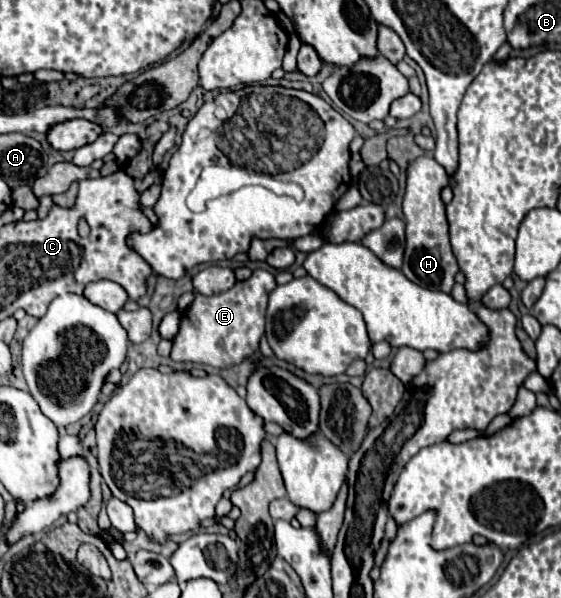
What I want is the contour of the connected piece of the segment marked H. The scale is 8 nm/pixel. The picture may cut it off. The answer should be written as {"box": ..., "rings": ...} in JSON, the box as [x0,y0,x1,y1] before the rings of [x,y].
{"box":[401,155,459,293],"rings":[[[427,155],[417,157],[407,167],[403,215],[407,225],[407,245],[405,263],[401,267],[403,275],[421,287],[451,293],[455,283],[455,273],[459,271],[457,259],[449,245],[449,223],[445,217],[445,203],[441,201],[443,187],[449,185],[449,177],[441,171],[441,165]]]}

